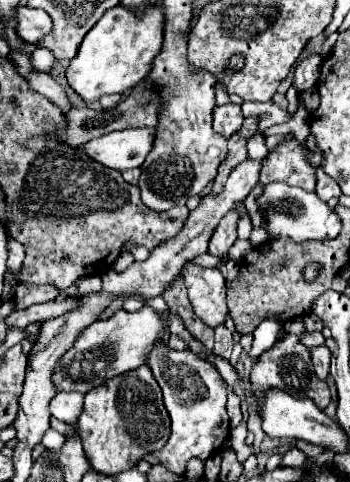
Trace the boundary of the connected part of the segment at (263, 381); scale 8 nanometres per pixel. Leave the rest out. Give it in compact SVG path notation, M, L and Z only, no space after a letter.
M286 334L282 336L268 352L264 352L258 358L258 364L252 370L250 376L252 388L256 388L256 396L258 402L264 402L264 392L268 392L268 388L280 388L284 392L290 392L290 396L296 398L308 398L314 400L314 404L324 410L330 404L330 390L328 384L324 380L318 380L318 376L312 372L312 358L306 346L300 344L296 334Z

